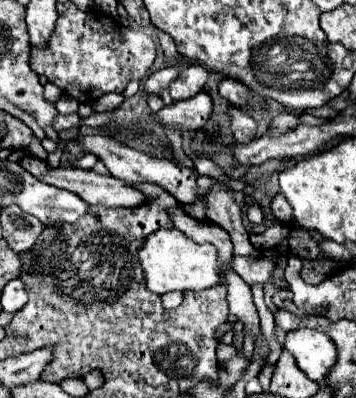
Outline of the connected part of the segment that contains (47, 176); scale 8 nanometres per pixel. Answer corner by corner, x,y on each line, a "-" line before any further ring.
27,154
21,158
21,166
25,170
29,170
33,176
37,176
41,182
47,182
47,184
53,184
57,188
63,188
63,190
69,190
69,192
75,192
79,194
87,204
101,204
101,206
107,206
107,208
119,208
119,206
125,206
125,208
133,208
133,206
139,206
143,202
143,194
123,182
123,180
117,180
113,176
101,176
101,174
95,174
93,170
79,170
79,168
49,168
47,162

